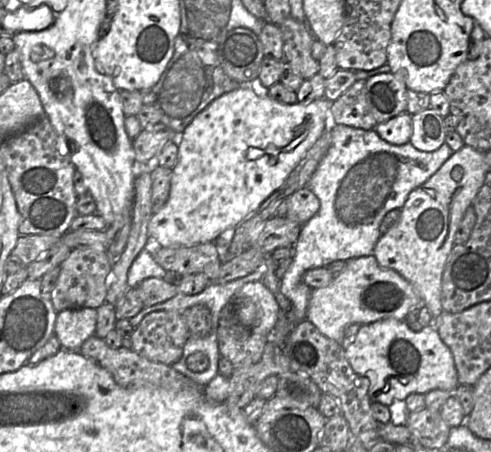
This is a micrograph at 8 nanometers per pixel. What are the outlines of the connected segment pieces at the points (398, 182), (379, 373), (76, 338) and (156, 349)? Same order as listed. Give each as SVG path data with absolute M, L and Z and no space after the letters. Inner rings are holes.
M330 125L331 145L311 176L307 187L320 201L319 211L301 228L294 245L294 258L291 266L281 278L281 291L292 302L289 313L279 312L278 321L267 335L267 340L283 349L286 337L294 326L306 319L306 311L311 297L312 288L306 285L302 277L307 270L327 267L333 261L350 260L373 254L375 245L382 235L380 224L385 215L393 209L401 209L409 194L426 182L444 162L454 153L444 142L433 152L416 149L410 142L403 145L393 145L384 141L377 132L353 128L346 125Z
M394 318L362 324L344 351L354 372L369 379L372 402L389 406L396 400L405 401L411 393L426 395L434 389L454 392L459 385L453 354L432 324L420 331L413 331L405 320Z
M73 308L57 313L55 335L62 348L79 351L82 344L95 335L97 309Z
M194 305L183 312L157 311L147 314L132 332L130 339L132 350L151 361L172 365L182 357L184 344L190 338L203 338L211 331L212 318L209 309L205 305Z

